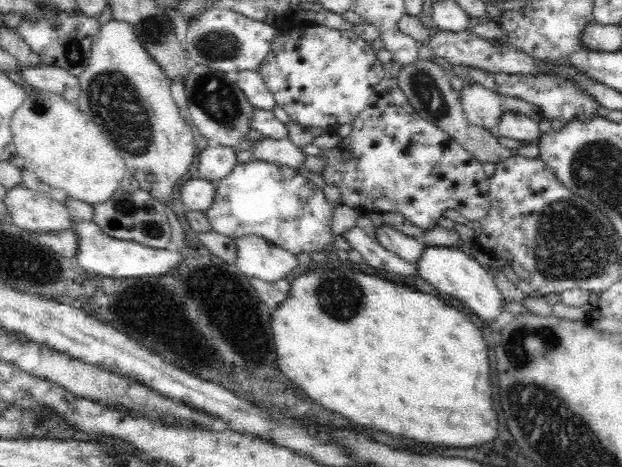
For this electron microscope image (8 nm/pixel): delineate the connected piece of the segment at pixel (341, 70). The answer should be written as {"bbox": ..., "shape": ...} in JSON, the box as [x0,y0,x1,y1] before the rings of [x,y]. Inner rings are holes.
{"bbox":[258,26,388,128],"shape":[[[296,26],[284,30],[284,34],[272,40],[272,48],[266,54],[266,60],[258,66],[258,74],[266,82],[266,88],[272,92],[276,104],[286,110],[292,122],[304,128],[340,128],[342,124],[352,124],[370,104],[370,96],[378,82],[388,76],[382,68],[382,62],[376,60],[376,50],[372,44],[348,30],[332,30],[326,26]]]}

